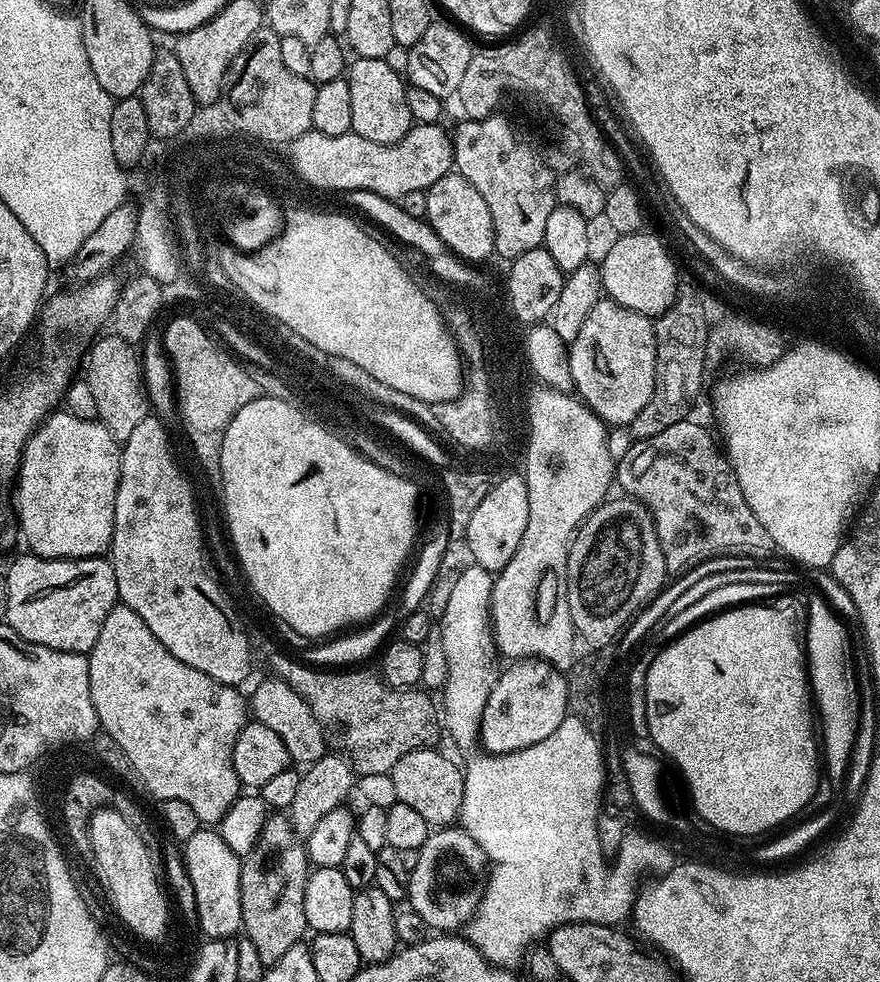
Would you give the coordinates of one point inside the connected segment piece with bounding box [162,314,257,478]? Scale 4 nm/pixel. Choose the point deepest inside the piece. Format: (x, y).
(209, 389)

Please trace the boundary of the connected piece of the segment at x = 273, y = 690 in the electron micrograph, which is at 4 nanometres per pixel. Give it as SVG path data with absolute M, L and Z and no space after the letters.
M277 676L262 681L249 697L248 705L253 719L274 731L286 745L289 759L298 766L313 764L323 757L328 750L327 737L321 730L321 724L314 718L310 706L297 691Z

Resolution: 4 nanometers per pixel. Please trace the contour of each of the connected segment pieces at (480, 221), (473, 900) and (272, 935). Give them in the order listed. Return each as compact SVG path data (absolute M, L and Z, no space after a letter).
M459 174L438 178L428 188L426 198L426 221L437 232L445 249L462 261L481 262L494 252L494 222L490 222L490 209L482 194Z
M459 826L437 827L429 831L426 842L415 853L414 863L410 871L412 877L408 883L408 901L426 918L429 929L432 930L460 930L471 920L478 910L480 900L484 897L484 888L488 884L490 861L488 855L470 838L470 834Z
M284 814L269 815L254 850L240 862L242 932L254 942L254 950L258 950L258 958L265 966L278 962L309 931L304 909L309 871L305 841L292 829L292 821Z

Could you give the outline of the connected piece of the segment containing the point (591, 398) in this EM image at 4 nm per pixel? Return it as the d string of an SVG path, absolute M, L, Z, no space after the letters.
M602 298L594 306L594 310L586 314L586 322L582 322L578 338L570 341L568 356L575 395L599 420L609 426L615 426L632 424L645 415L646 402L650 402L650 394L654 394L656 381L656 326L649 317L618 302Z

